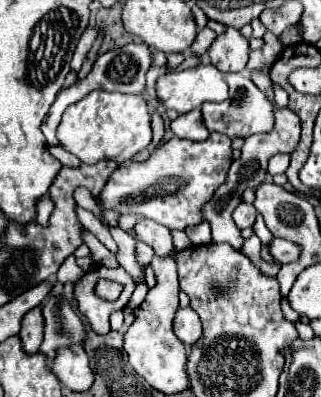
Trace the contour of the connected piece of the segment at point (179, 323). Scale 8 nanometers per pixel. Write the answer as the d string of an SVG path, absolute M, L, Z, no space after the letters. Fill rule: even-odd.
M192 307L178 309L174 317L174 335L186 345L192 347L202 337L202 323L198 313Z

